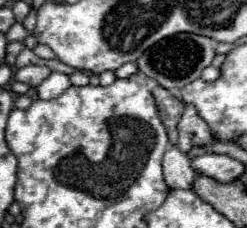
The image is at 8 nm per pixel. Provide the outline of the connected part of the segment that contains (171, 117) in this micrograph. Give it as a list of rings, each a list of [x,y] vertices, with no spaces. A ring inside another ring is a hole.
[[[156,85],[152,87],[152,95],[156,99],[156,107],[158,107],[158,113],[160,113],[160,119],[168,131],[168,137],[170,137],[170,143],[176,145],[176,121],[180,121],[180,113],[184,111],[184,103],[180,103],[176,97],[172,97],[164,87]]]

